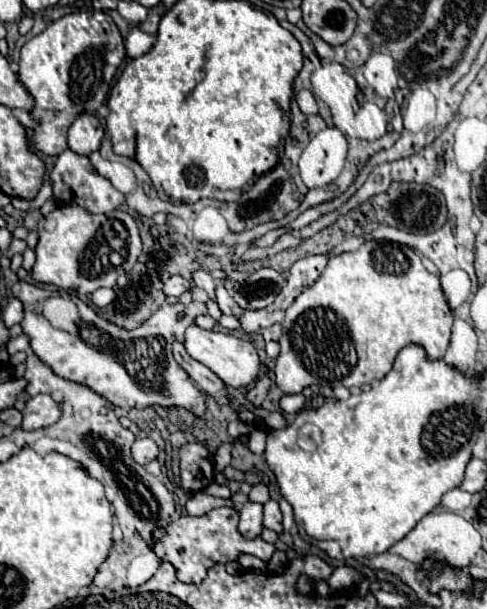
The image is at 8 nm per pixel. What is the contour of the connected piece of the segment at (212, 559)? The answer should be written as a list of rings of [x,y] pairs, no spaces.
[[[213,508],[203,516],[181,516],[153,530],[151,534],[153,552],[161,558],[161,562],[169,562],[175,566],[177,578],[181,582],[203,580],[211,566],[235,562],[239,560],[241,554],[251,554],[263,562],[269,562],[269,558],[275,552],[275,546],[267,544],[261,538],[253,538],[253,540],[243,538],[237,530],[237,520],[239,514],[233,508]]]

